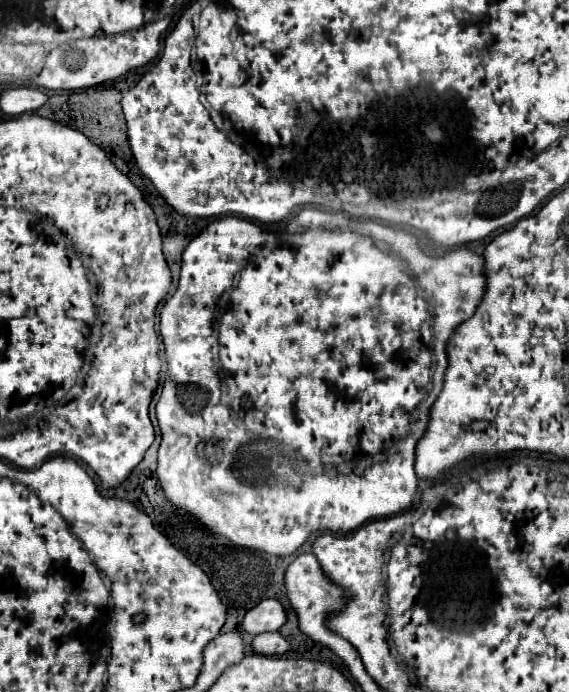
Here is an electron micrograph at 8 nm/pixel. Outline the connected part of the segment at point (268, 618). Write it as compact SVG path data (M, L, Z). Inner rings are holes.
M264 599L256 607L252 607L242 621L242 627L250 635L266 633L266 631L278 631L286 621L284 607L276 599Z

